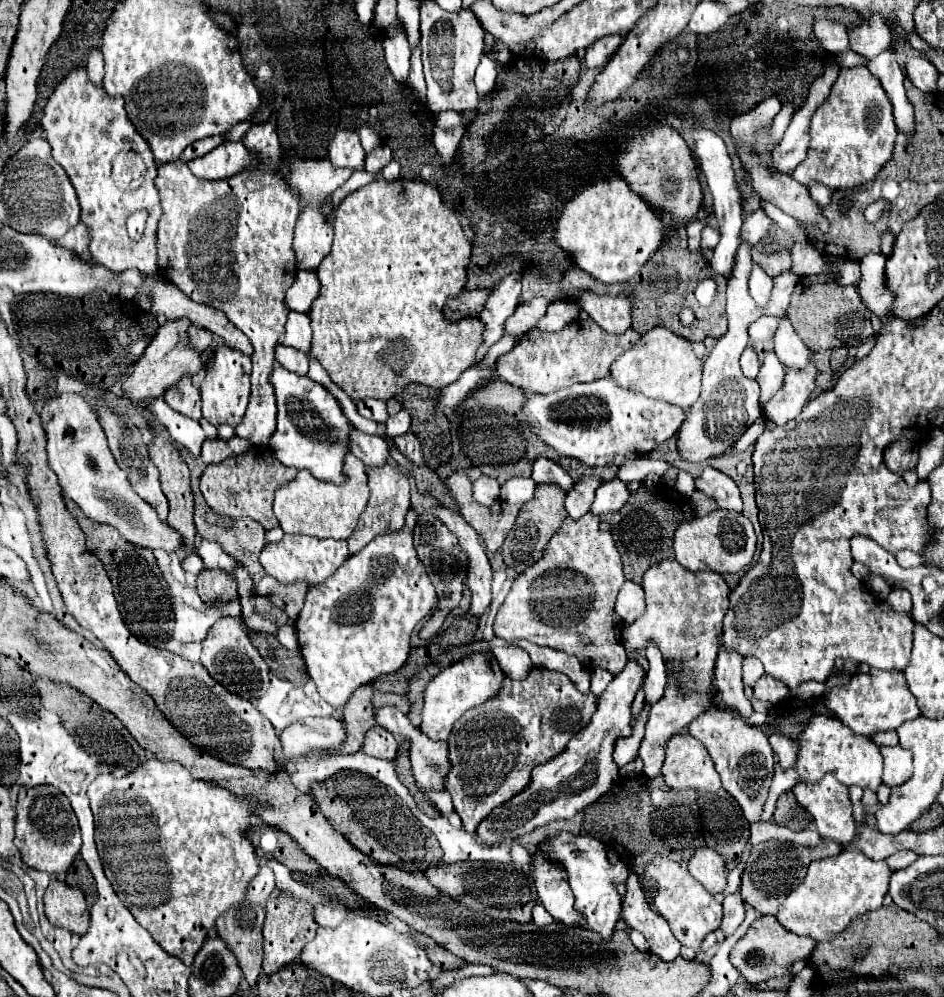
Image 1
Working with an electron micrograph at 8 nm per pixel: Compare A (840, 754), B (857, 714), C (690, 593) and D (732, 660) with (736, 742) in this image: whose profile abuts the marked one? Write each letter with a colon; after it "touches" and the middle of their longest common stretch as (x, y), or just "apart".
A: touches (768, 791)
B: apart
C: touches (698, 716)
D: touches (733, 712)

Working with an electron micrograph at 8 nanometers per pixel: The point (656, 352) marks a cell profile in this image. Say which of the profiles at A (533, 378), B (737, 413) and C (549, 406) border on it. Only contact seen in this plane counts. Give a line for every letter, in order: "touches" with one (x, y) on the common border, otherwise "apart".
A: touches (624, 351)
B: touches (699, 389)
C: touches (646, 395)

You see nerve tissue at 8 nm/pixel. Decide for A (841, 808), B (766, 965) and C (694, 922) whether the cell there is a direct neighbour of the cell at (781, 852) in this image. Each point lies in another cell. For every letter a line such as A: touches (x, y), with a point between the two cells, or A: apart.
A: touches (832, 839)
B: touches (767, 914)
C: apart

